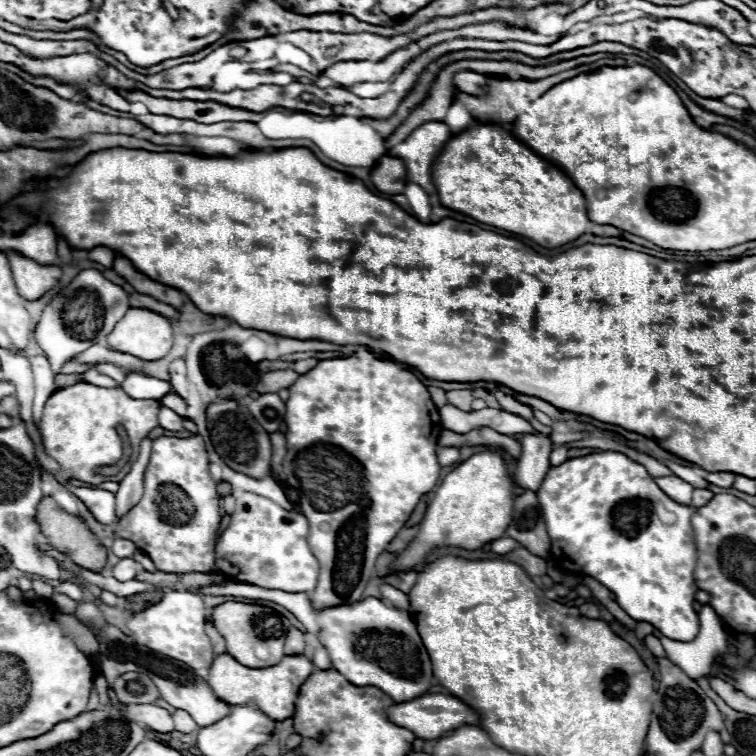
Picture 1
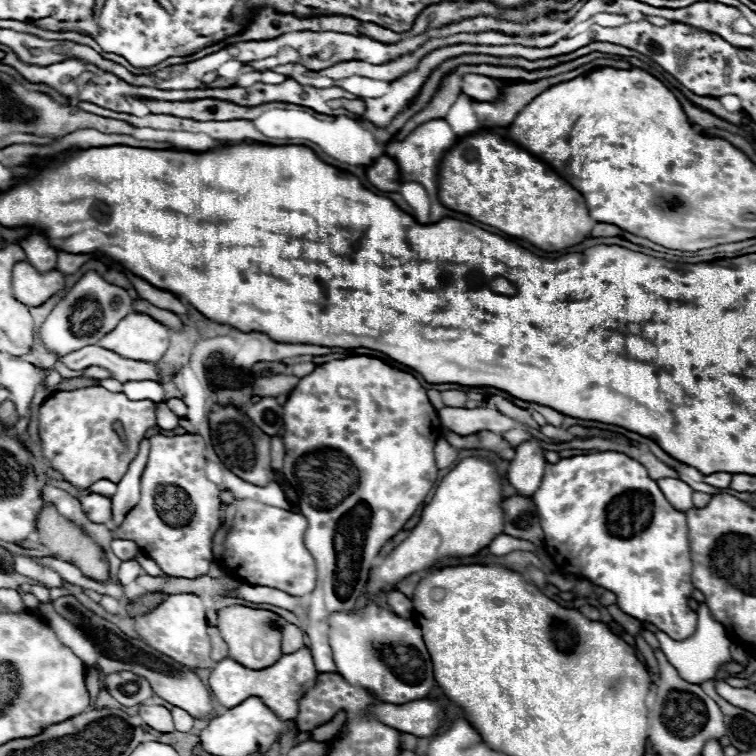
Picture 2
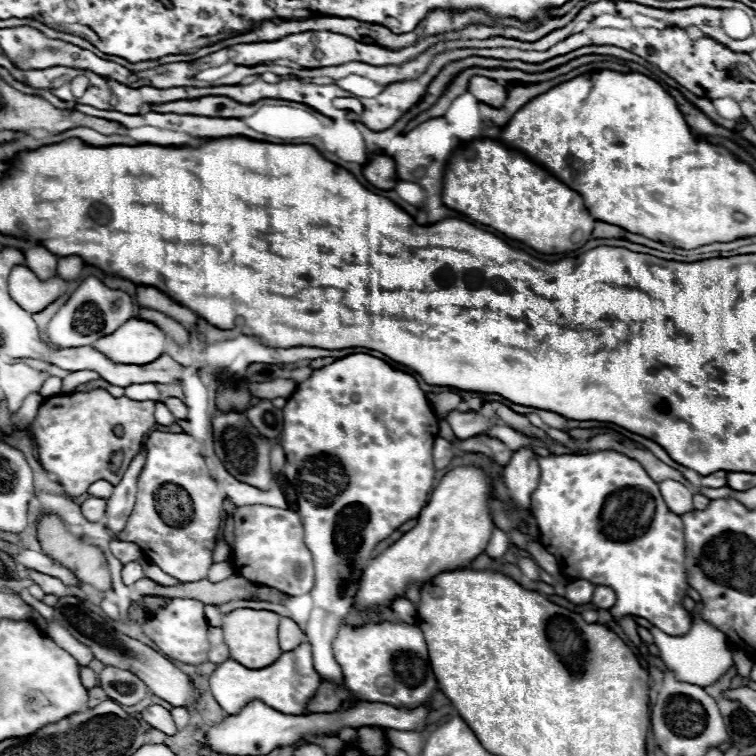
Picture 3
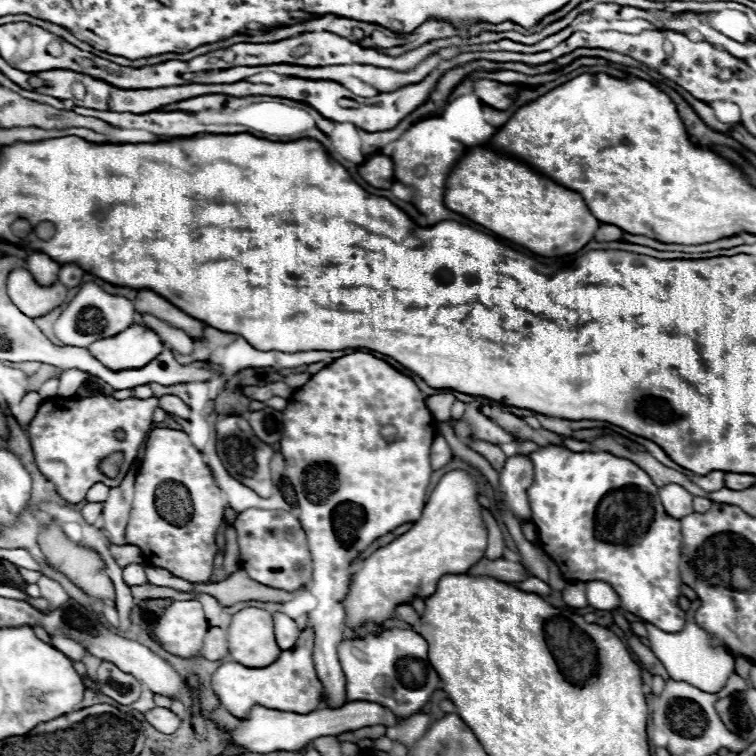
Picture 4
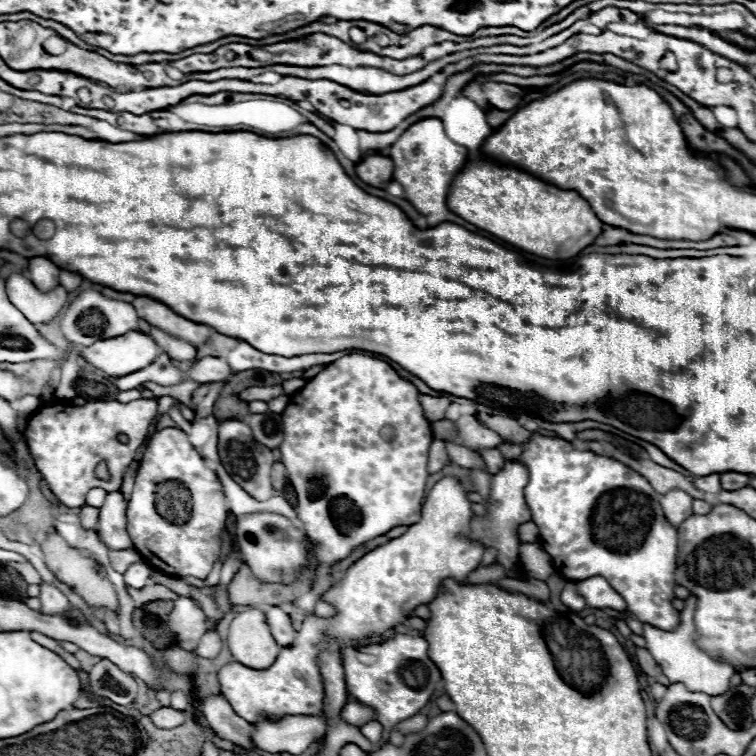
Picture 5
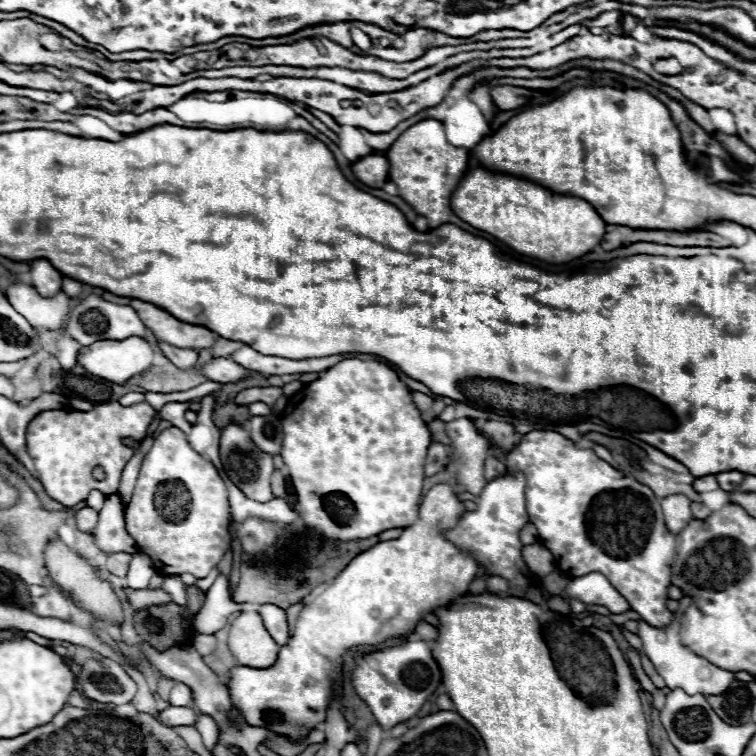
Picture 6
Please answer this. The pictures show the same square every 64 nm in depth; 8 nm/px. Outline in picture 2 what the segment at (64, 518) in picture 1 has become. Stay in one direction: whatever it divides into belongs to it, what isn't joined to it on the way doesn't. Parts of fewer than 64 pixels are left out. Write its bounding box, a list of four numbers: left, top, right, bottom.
[38,506,108,582]

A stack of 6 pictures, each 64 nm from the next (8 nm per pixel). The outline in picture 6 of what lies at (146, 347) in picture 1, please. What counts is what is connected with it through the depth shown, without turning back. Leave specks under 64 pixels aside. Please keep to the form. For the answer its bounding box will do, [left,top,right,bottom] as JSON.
[76,338,154,384]

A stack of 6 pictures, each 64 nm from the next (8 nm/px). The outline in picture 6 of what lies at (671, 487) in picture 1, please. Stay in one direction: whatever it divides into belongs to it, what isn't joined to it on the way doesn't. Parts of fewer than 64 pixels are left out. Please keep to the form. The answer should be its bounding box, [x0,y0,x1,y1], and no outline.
[660,494,692,534]

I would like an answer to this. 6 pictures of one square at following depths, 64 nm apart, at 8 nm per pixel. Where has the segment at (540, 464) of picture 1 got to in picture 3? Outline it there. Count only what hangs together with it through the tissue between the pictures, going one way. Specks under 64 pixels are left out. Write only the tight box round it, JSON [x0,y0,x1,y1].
[502,448,540,510]

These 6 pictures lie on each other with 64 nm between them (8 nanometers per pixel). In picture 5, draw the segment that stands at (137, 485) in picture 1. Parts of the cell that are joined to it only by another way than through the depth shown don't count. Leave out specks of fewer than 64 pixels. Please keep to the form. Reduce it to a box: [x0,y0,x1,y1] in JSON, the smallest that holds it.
[96,492,132,550]

